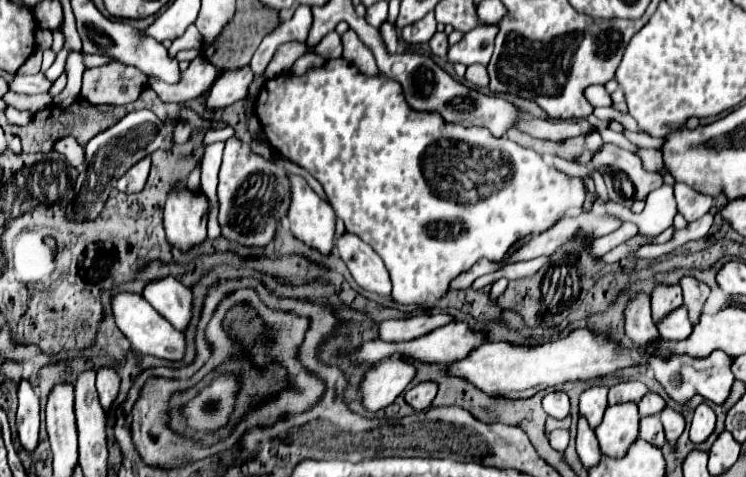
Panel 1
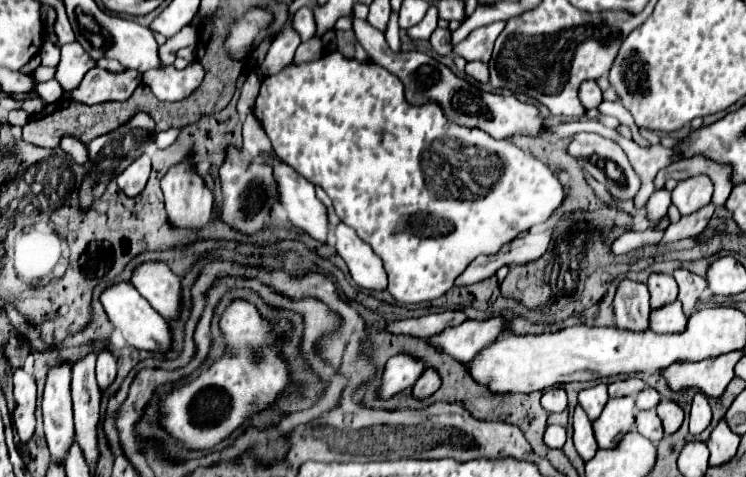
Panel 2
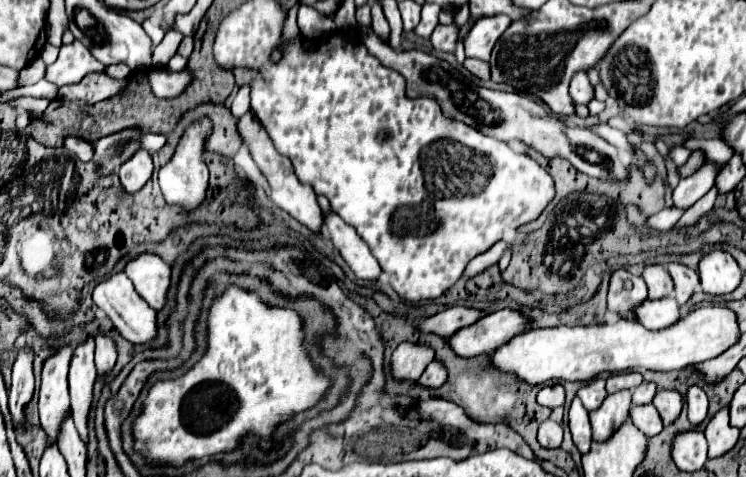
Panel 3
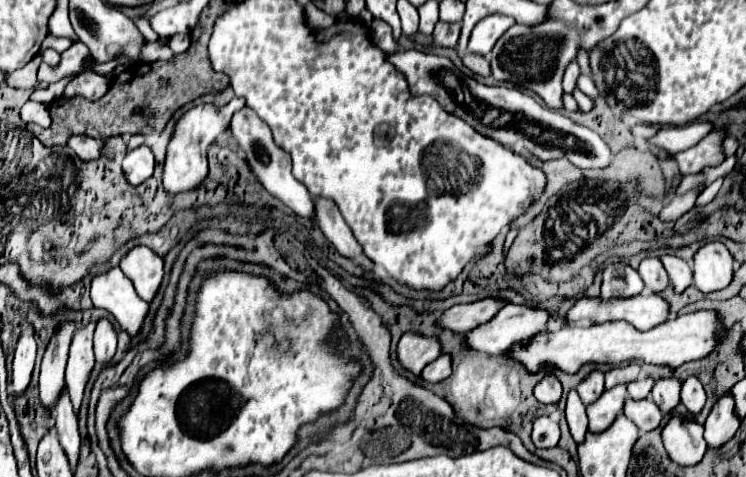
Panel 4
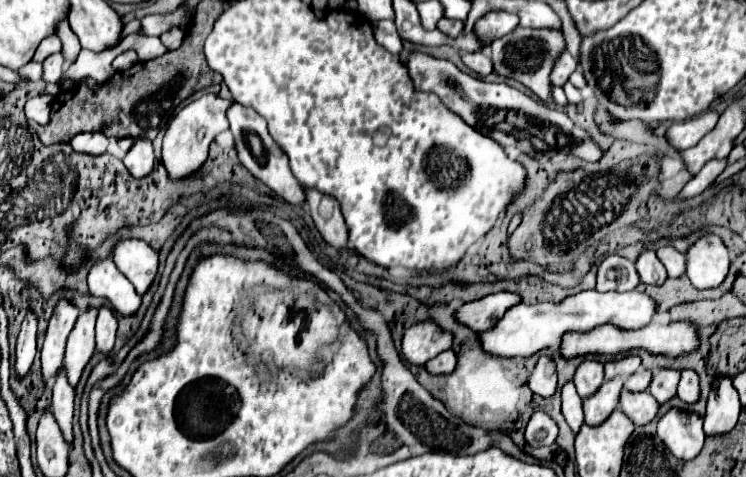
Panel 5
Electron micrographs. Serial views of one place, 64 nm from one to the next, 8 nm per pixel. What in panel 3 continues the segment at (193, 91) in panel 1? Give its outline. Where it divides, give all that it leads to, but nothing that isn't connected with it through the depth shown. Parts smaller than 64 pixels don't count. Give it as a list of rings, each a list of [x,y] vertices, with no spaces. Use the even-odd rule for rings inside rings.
[[[152,68],[150,74],[148,74],[148,78],[150,78],[152,90],[154,90],[156,96],[160,96],[160,98],[172,98],[172,96],[178,96],[180,92],[184,92],[184,88],[192,80],[192,74],[188,70],[170,72],[170,70]]]

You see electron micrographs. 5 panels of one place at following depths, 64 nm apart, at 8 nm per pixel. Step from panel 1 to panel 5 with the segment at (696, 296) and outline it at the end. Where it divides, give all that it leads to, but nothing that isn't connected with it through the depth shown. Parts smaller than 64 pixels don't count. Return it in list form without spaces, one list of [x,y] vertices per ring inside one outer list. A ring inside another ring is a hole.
[[[664,246],[656,250],[660,262],[664,264],[668,276],[680,276],[684,274],[684,266],[686,266],[686,256],[682,252],[678,252],[674,246]]]

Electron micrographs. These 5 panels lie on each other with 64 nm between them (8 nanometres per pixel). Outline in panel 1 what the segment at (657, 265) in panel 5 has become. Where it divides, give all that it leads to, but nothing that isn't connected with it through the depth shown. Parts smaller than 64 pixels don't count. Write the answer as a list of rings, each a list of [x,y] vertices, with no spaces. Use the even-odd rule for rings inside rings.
[[[656,284],[650,296],[652,318],[660,320],[664,314],[682,306],[682,288],[680,284]]]

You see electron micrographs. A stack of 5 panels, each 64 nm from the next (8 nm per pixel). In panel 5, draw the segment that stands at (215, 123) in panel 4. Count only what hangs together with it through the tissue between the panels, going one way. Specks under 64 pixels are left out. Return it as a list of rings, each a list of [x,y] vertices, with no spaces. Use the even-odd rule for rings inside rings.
[[[208,92],[172,116],[172,120],[168,122],[166,134],[164,134],[164,142],[162,142],[162,162],[170,178],[176,178],[176,180],[188,178],[204,164],[210,142],[220,130],[228,128],[228,120],[226,120],[228,106],[230,106],[230,100],[224,100],[218,94]]]

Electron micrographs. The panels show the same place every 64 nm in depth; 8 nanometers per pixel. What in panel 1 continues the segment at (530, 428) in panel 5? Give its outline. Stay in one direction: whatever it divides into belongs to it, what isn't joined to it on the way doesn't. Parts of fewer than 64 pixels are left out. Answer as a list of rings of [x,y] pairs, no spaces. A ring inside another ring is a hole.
[[[552,430],[552,432],[548,434],[548,442],[550,442],[550,446],[552,446],[554,450],[564,452],[566,446],[568,446],[568,430]]]

